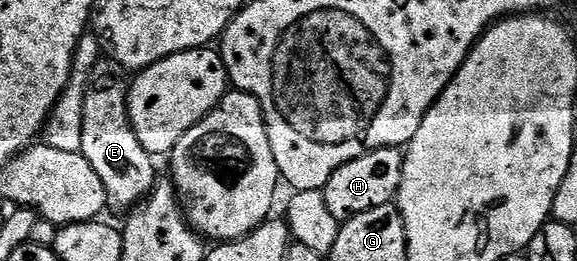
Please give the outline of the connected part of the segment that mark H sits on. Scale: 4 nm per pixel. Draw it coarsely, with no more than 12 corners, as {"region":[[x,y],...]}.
{"region":[[403,152],[345,162],[321,189],[333,218],[352,220],[399,195]]}

